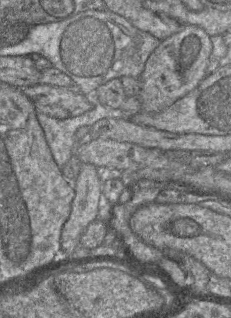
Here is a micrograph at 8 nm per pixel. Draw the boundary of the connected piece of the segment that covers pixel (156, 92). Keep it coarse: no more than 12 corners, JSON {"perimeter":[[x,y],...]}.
{"perimeter":[[182,25],[139,79],[144,113],[160,112],[208,75],[211,37]]}

